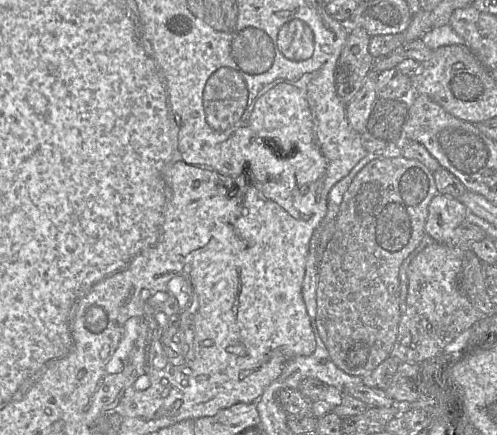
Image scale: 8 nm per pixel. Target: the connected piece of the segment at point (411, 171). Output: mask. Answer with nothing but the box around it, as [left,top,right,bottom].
[315,155,437,377]

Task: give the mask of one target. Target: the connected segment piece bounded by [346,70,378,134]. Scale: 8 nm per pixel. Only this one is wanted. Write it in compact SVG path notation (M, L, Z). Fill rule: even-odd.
M370 70L366 75L362 87L346 105L346 116L351 127L359 134L366 132L367 121L373 106L378 99L376 93L375 71Z

